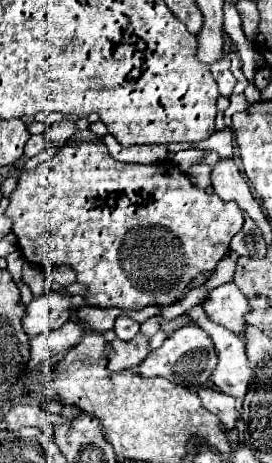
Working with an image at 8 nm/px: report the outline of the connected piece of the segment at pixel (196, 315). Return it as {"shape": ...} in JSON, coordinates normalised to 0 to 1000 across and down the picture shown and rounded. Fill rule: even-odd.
{"shape":[[[717,659],[673,685],[688,685],[695,698],[761,715],[790,741],[805,784],[798,784],[776,819],[798,832],[798,840],[849,857],[901,857],[908,836],[930,814],[923,784],[901,767],[901,737],[879,724],[857,724],[835,706],[783,698],[754,680],[746,659]]]}

